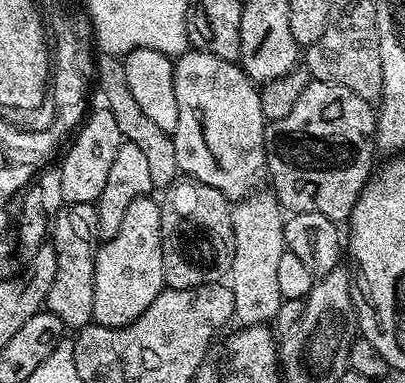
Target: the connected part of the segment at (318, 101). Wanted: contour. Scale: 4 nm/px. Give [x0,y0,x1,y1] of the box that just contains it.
[265,80,375,223]

